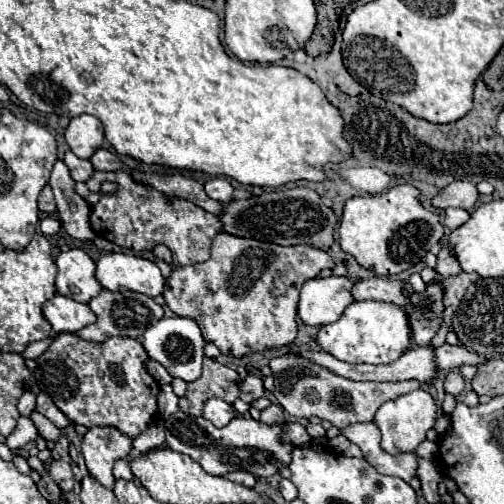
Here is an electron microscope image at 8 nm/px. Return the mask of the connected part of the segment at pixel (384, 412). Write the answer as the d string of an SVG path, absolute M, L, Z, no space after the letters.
M417 389L395 401L383 403L377 409L373 423L381 431L383 451L387 451L389 455L397 455L397 453L413 453L417 449L417 445L421 441L425 441L425 433L435 425L435 419L437 419L437 405L435 405L433 397L427 391Z

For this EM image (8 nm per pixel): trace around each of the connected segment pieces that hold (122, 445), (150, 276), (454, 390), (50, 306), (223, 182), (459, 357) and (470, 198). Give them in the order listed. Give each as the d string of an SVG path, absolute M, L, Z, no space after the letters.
M91 427L82 439L81 453L91 477L95 477L105 489L111 489L113 463L125 459L131 451L131 439L121 435L113 427Z
M107 253L95 263L95 279L107 291L135 291L149 297L161 295L165 279L159 267L129 253Z
M449 371L445 377L445 393L461 395L463 391L463 375L459 371Z
M55 295L41 309L55 333L75 333L95 323L95 313L89 309L89 305L77 303L71 297Z
M215 177L215 179L207 181L205 183L205 191L207 191L207 195L211 199L221 201L223 205L227 205L227 203L231 203L235 199L233 197L233 187L231 187L231 183L225 177Z
M441 345L439 349L435 349L435 357L437 357L437 367L439 369L455 369L461 365L481 365L487 359L467 351L463 345Z
M455 181L441 189L433 199L433 207L437 209L447 209L447 207L461 207L461 209L473 209L479 193L477 187L469 181Z

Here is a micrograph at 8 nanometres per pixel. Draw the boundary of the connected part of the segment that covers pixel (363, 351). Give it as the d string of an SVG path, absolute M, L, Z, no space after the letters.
M353 301L347 311L329 325L323 325L315 335L317 345L347 363L391 363L411 347L409 321L401 307L379 301Z

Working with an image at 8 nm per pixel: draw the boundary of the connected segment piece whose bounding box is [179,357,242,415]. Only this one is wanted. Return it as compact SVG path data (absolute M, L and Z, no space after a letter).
M205 357L203 375L187 387L187 393L179 399L179 407L187 415L201 415L203 403L211 397L233 403L235 399L239 399L241 383L242 379L235 369Z

